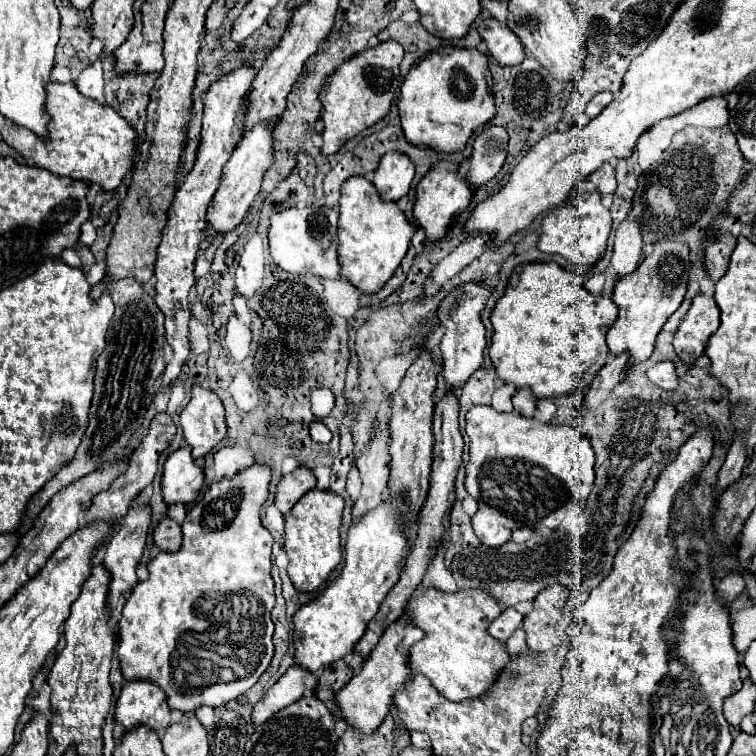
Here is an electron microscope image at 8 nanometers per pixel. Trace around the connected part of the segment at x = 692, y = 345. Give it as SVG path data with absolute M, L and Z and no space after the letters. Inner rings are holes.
M696 295L674 333L674 349L680 361L694 363L704 353L706 339L710 339L710 335L718 329L718 323L720 311L714 297Z

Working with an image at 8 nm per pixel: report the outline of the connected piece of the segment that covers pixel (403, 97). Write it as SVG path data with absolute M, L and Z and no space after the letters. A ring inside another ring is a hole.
M440 47L422 57L406 75L398 97L398 113L406 141L436 153L462 151L470 135L496 115L492 85L488 59L476 49Z

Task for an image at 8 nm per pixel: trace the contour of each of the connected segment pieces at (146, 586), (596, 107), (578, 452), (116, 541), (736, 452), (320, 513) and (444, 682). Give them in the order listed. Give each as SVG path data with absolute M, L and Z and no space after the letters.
M258 463L240 471L234 479L214 483L202 501L188 511L182 523L182 549L176 553L158 553L146 567L148 579L132 589L118 623L120 673L124 681L150 683L124 683L114 711L114 721L122 725L124 731L146 725L160 733L170 725L170 709L192 713L202 705L226 705L244 695L268 669L274 653L274 625L270 619L274 607L274 581L270 573L274 539L260 521L260 507L268 497L268 483L270 467Z
M604 91L604 93L598 93L590 103L588 103L588 107L586 107L586 115L588 115L588 119L594 119L608 103L612 101L612 93L610 91Z
M474 405L466 413L466 433L470 437L470 461L466 463L464 487L478 501L472 527L482 545L500 547L518 527L538 529L544 525L554 529L570 509L586 503L594 485L594 451L590 441L570 425L546 425L514 411L500 413L488 405Z
M142 505L140 509L128 509L128 515L124 517L120 529L110 537L108 545L106 545L106 553L104 553L104 567L112 573L112 581L110 581L110 595L108 595L108 605L114 607L120 593L130 591L138 579L136 579L136 567L138 561L144 553L144 545L146 545L146 537L148 537L148 527L152 521L152 509L150 505Z
M740 437L732 443L732 447L730 447L730 451L728 451L728 457L726 457L726 463L722 465L722 469L720 469L720 473L718 473L718 483L716 483L716 487L714 487L714 499L718 499L720 495L722 495L722 491L730 485L730 483L734 483L736 479L740 479L740 475L742 475L742 469L744 469L744 465L746 465L746 451L744 451L746 447L744 447L744 443L740 441Z
M308 491L286 519L286 543L284 549L288 553L288 577L298 591L316 591L322 583L328 581L332 569L340 563L340 519L342 519L344 499L334 491Z
M426 587L410 605L406 623L422 627L424 639L414 643L408 653L408 667L412 673L422 673L430 679L440 695L450 701L476 699L488 691L496 681L502 665L510 661L506 649L486 635L486 623L494 621L502 611L500 603L482 589L462 589L444 593Z

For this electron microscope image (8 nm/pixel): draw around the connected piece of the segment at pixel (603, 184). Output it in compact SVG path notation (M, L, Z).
M604 163L598 171L590 173L588 179L598 187L602 195L612 195L616 191L616 177L614 177L614 169L610 167L610 163Z

